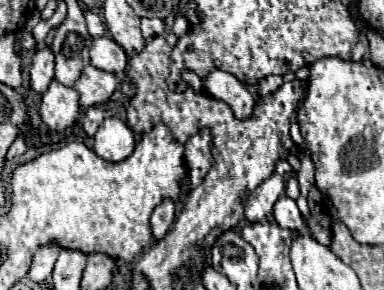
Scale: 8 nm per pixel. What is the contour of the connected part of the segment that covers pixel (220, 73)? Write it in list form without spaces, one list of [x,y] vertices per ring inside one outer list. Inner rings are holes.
[[[213,68],[213,72],[209,72],[209,76],[205,76],[203,86],[213,98],[227,102],[233,108],[237,118],[251,116],[255,98],[235,76],[229,76],[229,72],[225,72],[221,68]]]

